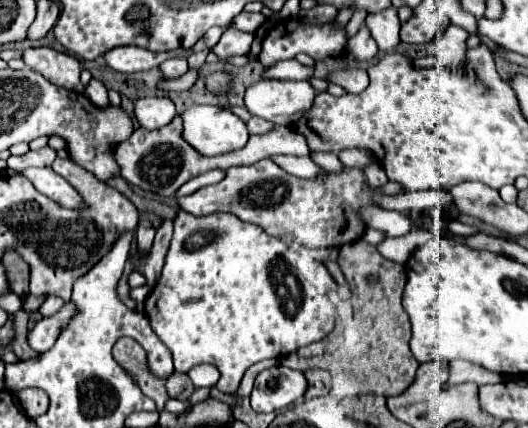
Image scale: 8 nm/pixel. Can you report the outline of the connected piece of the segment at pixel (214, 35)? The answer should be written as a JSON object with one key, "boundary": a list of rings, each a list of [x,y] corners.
{"boundary":[[[213,27],[213,29],[209,29],[209,31],[207,31],[207,33],[205,33],[205,35],[203,35],[203,37],[194,45],[190,52],[211,49],[211,45],[215,45],[215,43],[219,41],[221,33],[223,33],[223,29],[219,29],[219,27]]]}

